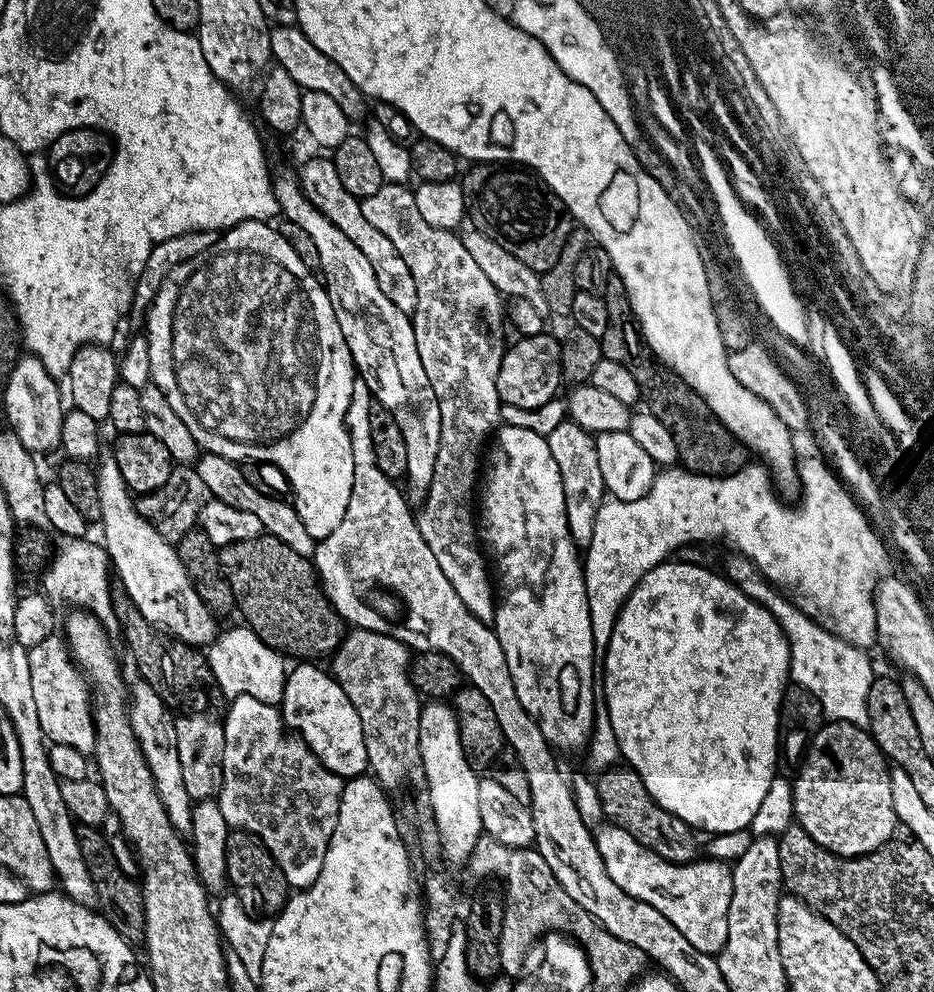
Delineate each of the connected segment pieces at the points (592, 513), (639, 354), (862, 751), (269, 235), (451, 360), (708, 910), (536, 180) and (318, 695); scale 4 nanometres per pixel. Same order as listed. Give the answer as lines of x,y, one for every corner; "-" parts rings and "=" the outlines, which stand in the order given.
566,418
558,426
554,426
554,430
547,437
550,454
554,454
554,462
558,462
562,478
566,518
572,541
578,546
586,546
594,534
594,518
598,514
598,506
606,499
602,469
598,466
596,436
575,424
572,419
=
629,313
625,317
615,317
611,321
611,326
608,330
608,335
606,337
607,344
610,346
610,352
612,355
618,355
619,362
622,366
626,368
634,376
634,381
636,381
637,385
640,387
640,400
646,405
647,411
650,411
654,414
654,418
658,418
658,422
662,422
662,426
666,426
666,430
670,430
670,434
674,438
674,442
676,443
676,454
679,460
679,463
683,465
683,467
687,468
689,472
700,472
703,476
729,476
730,474
734,474
739,470
739,468
743,468
745,464
749,463
750,453
747,448
744,447
743,444
740,443
739,440
736,439
735,436
732,435
732,432
729,428
727,428
719,418
710,410
710,406
706,406
706,402
700,397
695,390
689,386
685,380
682,379
676,372
672,371
671,368
668,367
667,364
661,362
657,357
652,355
651,348
648,347
644,342
643,336
640,335
638,331
638,325
636,323
636,318
631,313
=
841,720
826,722
812,737
798,771
792,788
794,820
818,846
839,856
865,856
897,835
894,794
890,794
890,764
867,727
859,728
=
244,220
244,228
248,228
248,232
244,232
244,236
240,236
240,244
244,244
244,247
259,248
258,250
246,250
246,252
240,252
240,256
234,256
236,252
216,252
216,258
214,258
214,256
210,256
210,249
207,248
196,258
182,261
178,266
174,266
174,270
170,270
170,274
162,282
154,302
146,313
146,321
148,320
146,339
151,375
153,377
168,376
175,370
178,350
185,347
178,338
176,328
174,328
174,346
171,342
171,322
178,322
178,318
180,318
180,316
171,316
171,314
182,314
180,308
172,310
173,300
176,299
177,284
180,283
180,280
184,280
184,276
188,272
192,272
192,268
206,266
206,270
200,270
200,274
210,276
210,280
204,280
206,284
202,286
202,290
200,290
200,286
194,292
188,292
188,288
186,288
186,292
184,292
186,296
182,296
182,300
178,302
182,306
184,304
190,306
192,330
198,330
194,334
190,332
188,336
194,336
198,342
198,340
204,340
204,334
200,330
214,330
214,324
226,322
226,326
222,326
222,330
228,332
228,328
234,330
232,324
236,324
236,352
238,352
236,356
242,356
246,360
244,362
246,368
252,368
250,372
256,374
256,378
258,378
258,396
254,392
254,412
258,406
258,414
266,412
270,422
262,424
258,420
250,420
248,408
246,406
238,408
240,406
238,392
244,392
242,396
246,396
246,390
242,390
242,380
240,380
240,390
226,388
226,390
230,390
230,394
234,390
236,396
226,398
228,409
224,418
219,418
212,408
196,408
192,412
187,398
180,393
178,381
160,378
155,383
158,390
162,390
166,402
170,402
170,410
174,410
174,414
185,418
191,417
193,421
195,421
194,419
200,420
201,425
192,422
189,423
188,429
204,452
212,452
212,438
220,438
230,444
244,446
248,450
250,448
256,448
256,450
276,448
276,460
272,467
278,468
286,474
292,487
296,512
302,518
306,530
310,530
312,537
319,542
331,534
334,526
338,526
338,522
342,522
342,518
346,514
346,506
350,502
350,490
354,486
354,454
348,433
346,410
350,406
350,398
354,394
354,382
358,379
358,373
352,361
346,338
342,334
342,326
334,314
334,306
328,297
327,287
317,277
317,281
312,277
315,275
303,264
290,242
271,223
262,220
=
385,182
378,190
378,194
370,194
360,201
360,205
362,214
366,214
366,222
372,222
376,224
376,227
383,229
384,233
388,233
388,236
396,241
400,252
408,256
408,264
412,264
412,272
416,272
414,286
418,286
418,306
415,312
411,313
410,319
418,346
418,358
422,358
422,370
426,370
426,378
430,378
430,386
434,386
434,394
438,398
442,426
438,462
434,462
434,478
430,478
428,493
424,495
422,501
424,509
415,513
416,525
426,546
430,546
434,558
438,558
438,566
442,566
442,574
446,574
450,586
454,586
454,594
462,598
470,614
488,622
496,613
497,597
494,595
493,577
492,580
488,577
489,561
488,564
484,561
485,553
478,543
478,520
474,515
474,497
478,492
478,473
482,468
482,453
501,423
502,401
498,390
498,370
502,348
491,344
476,319
479,318
480,312
488,320
496,320
500,315
503,317
506,304
500,291
494,286
494,282
490,282
490,278
482,274
478,262
470,258
466,246
462,246
459,235
447,228
430,226
430,222
426,222
426,218
418,214
418,202
414,202
414,191
411,187
=
607,822
595,829
598,854
604,863
606,874
626,890
634,898
654,906
658,914
666,914
678,930
682,930
682,938
694,946
694,950
702,950
702,954
716,956
726,946
726,930
728,929
728,911
732,897
732,869
720,860
703,860
697,858
690,864
672,864
666,858
654,854
654,850
646,850
626,830
618,830
618,826
=
476,162
465,176
464,207
471,227
482,230
498,246
503,246
530,266
530,270
543,273
558,262
566,238
570,238
574,227
568,207
553,194
551,188
531,171
520,166
509,166
504,162
=
300,662
296,669
287,673
284,681
284,697
279,702
280,714
284,723
295,735
299,736
308,749
328,767
335,776
351,778
363,776
369,771
366,758
366,738
362,738
362,721
358,719
358,710
354,710
354,702
346,698
346,690
336,681
331,671
319,668
316,662

